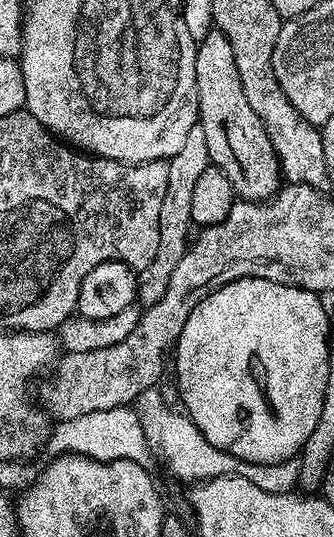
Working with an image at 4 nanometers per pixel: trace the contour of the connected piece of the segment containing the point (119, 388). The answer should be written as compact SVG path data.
M289 182L281 186L273 197L266 202L244 201L241 199L235 200L232 210L228 213L228 218L224 219L224 223L218 223L210 226L205 226L195 239L187 246L186 253L177 263L176 268L172 271L172 276L168 281L167 290L164 295L152 306L147 306L143 312L140 320L137 321L135 330L132 335L128 335L128 339L124 339L124 343L112 343L112 347L100 347L96 351L88 351L87 353L66 353L65 356L57 362L56 368L53 370L54 378L51 379L50 384L43 387L41 404L51 418L58 421L74 419L78 415L84 415L85 412L105 411L108 408L120 408L122 406L129 406L131 403L137 402L141 393L155 388L159 384L158 380L162 377L162 368L167 368L168 356L171 351L177 346L179 335L184 329L184 324L188 321L188 316L195 310L200 302L207 298L208 295L215 293L220 287L226 286L230 282L234 282L240 278L264 278L269 282L283 283L285 286L298 286L296 281L296 271L298 271L298 233L300 233L300 221L298 221L298 193L290 193L294 189L294 182Z

